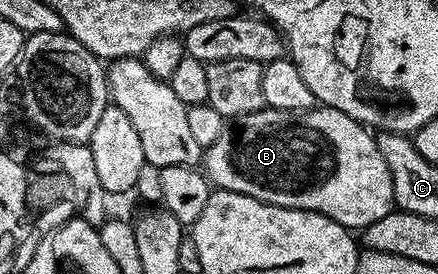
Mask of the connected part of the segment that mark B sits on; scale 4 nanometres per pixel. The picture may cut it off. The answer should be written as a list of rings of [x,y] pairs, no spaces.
[[[267,106],[259,108],[254,114],[237,116],[224,129],[221,130],[216,141],[212,145],[205,147],[202,152],[202,168],[209,181],[217,189],[225,192],[237,192],[246,194],[250,198],[258,198],[267,204],[282,206],[283,208],[301,208],[307,212],[317,212],[334,222],[338,222],[343,228],[349,230],[362,230],[370,226],[370,222],[378,222],[378,218],[386,218],[394,210],[396,199],[394,198],[394,182],[390,178],[390,170],[386,166],[386,158],[382,158],[382,150],[378,150],[376,136],[365,125],[359,124],[357,120],[346,114],[342,110],[336,110],[327,106],[317,106],[307,108],[304,112],[294,110],[282,110],[281,108],[269,108]]]

